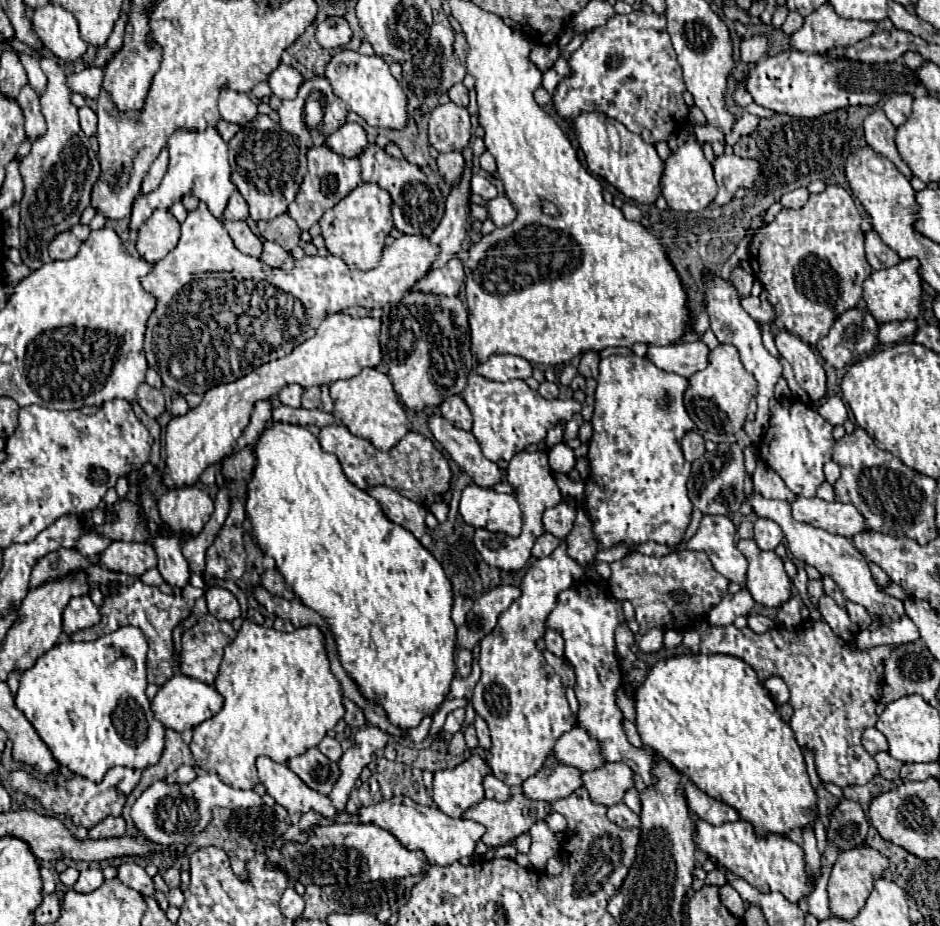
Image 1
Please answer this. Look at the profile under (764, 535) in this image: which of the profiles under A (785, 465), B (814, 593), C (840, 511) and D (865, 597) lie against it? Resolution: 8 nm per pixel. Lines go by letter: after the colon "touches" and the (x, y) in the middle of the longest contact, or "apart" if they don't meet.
A: apart
B: apart
C: apart
D: touches (777, 524)

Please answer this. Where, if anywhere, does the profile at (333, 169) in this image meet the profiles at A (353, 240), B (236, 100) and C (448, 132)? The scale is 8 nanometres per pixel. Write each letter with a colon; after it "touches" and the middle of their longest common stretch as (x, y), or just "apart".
A: touches (338, 202)
B: apart
C: apart

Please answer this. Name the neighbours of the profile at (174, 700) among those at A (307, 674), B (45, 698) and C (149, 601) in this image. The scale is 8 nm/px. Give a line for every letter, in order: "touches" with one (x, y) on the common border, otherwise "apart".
A: touches (217, 711)
B: touches (154, 715)
C: touches (168, 679)

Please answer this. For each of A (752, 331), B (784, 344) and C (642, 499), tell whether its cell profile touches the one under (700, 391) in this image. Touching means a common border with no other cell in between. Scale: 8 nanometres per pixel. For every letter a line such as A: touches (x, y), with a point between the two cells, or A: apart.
A: touches (742, 364)
B: apart
C: touches (695, 423)

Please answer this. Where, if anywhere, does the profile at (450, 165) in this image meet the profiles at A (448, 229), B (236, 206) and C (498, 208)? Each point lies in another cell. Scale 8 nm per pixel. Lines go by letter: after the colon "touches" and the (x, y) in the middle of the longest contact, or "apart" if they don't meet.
A: touches (460, 178)
B: apart
C: apart

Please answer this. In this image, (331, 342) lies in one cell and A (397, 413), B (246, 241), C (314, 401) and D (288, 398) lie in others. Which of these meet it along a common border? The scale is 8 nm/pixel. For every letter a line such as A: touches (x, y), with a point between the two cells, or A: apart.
A: touches (356, 374)
B: apart
C: touches (312, 385)
D: touches (281, 389)

